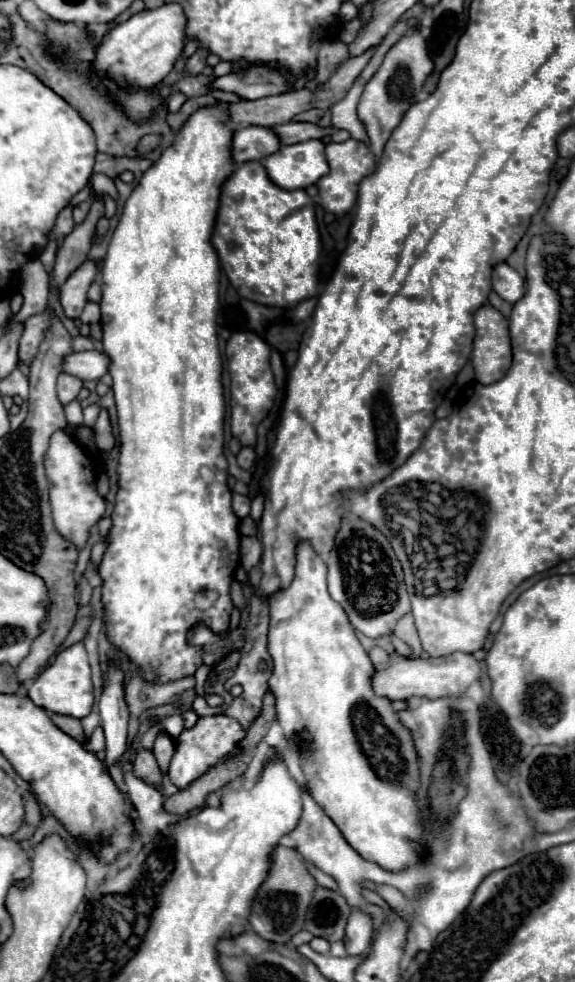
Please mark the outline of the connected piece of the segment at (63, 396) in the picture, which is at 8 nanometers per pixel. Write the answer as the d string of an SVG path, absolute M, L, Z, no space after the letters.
M61 373L59 379L57 379L57 395L59 395L59 401L63 405L71 403L77 397L77 393L81 391L81 387L83 387L83 381L79 377L69 375L69 373Z

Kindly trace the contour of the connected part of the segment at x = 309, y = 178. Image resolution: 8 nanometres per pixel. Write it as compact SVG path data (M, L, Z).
M319 139L283 145L265 159L265 169L281 189L307 189L330 170L325 145Z

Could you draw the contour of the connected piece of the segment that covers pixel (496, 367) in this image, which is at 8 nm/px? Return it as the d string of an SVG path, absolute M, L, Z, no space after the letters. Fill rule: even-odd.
M483 305L475 313L475 343L473 343L473 369L475 379L483 385L497 383L511 367L511 339L507 319L493 309Z

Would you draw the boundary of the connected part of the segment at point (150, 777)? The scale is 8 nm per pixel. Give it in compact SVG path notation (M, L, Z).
M139 747L135 753L135 761L133 761L133 771L139 779L149 781L149 783L161 783L161 769L153 757L153 753L145 747Z

